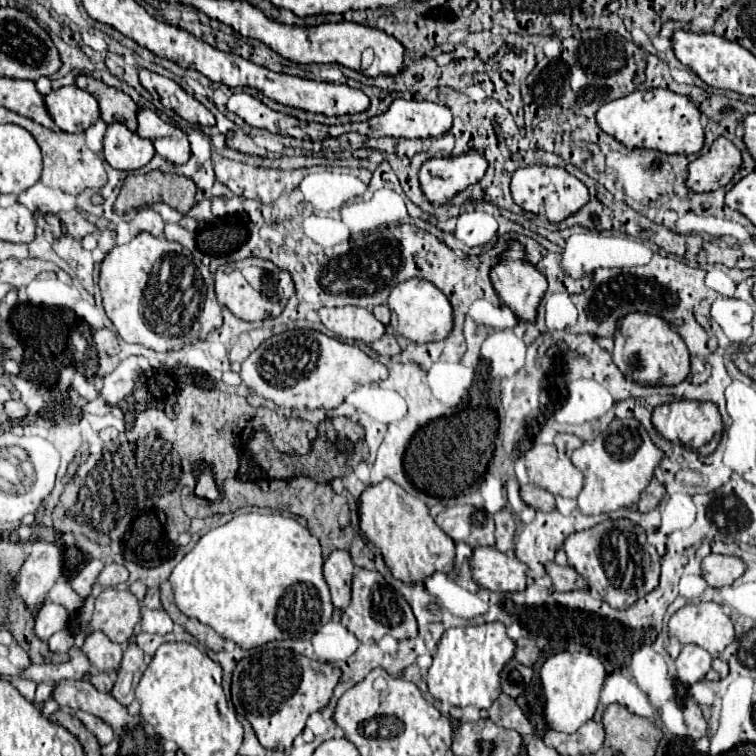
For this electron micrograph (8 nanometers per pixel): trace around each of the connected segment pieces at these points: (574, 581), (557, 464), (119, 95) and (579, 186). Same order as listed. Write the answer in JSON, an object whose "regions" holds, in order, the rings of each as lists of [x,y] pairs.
{"regions":[[[[548,561],[544,567],[546,567],[546,573],[550,575],[556,591],[574,591],[574,589],[578,589],[582,585],[580,575],[576,573],[576,569],[568,567],[568,565],[562,567],[562,565],[554,563],[554,561]]],[[[534,445],[526,453],[526,469],[530,483],[554,495],[576,499],[582,491],[584,475],[568,457],[560,457],[554,445]]],[[[80,73],[76,77],[76,85],[88,93],[92,93],[100,105],[100,117],[106,123],[124,123],[130,131],[136,131],[136,103],[124,93],[106,83]]],[[[532,165],[524,169],[516,169],[510,183],[512,199],[524,211],[546,217],[552,223],[560,223],[568,215],[576,213],[580,207],[588,203],[588,189],[586,185],[570,175],[564,167],[548,167],[548,165]]]]}

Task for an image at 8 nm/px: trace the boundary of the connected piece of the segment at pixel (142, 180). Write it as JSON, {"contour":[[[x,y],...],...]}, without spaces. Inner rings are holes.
{"contour":[[[150,171],[146,175],[128,173],[122,191],[114,203],[116,213],[126,213],[152,203],[168,203],[182,215],[196,205],[198,187],[192,179],[176,173]]]}

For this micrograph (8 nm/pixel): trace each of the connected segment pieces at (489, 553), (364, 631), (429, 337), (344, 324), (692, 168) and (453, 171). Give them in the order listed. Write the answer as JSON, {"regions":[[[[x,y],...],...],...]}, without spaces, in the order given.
{"regions":[[[[474,547],[470,557],[472,579],[490,591],[526,589],[526,567],[516,559],[500,553],[496,547]]],[[[358,569],[354,575],[352,603],[342,613],[342,625],[348,631],[352,631],[360,641],[368,639],[378,641],[384,635],[392,635],[394,639],[408,639],[414,637],[418,631],[416,617],[410,605],[404,601],[404,597],[396,595],[396,591],[386,583],[386,579],[378,571],[368,571],[368,569]]],[[[408,279],[404,283],[398,283],[388,297],[388,307],[398,319],[398,333],[410,341],[416,341],[416,343],[440,341],[448,337],[448,333],[452,331],[450,301],[434,283],[426,279]]],[[[322,307],[320,319],[328,331],[336,333],[342,339],[374,343],[380,335],[386,333],[386,327],[364,307]]],[[[718,137],[710,151],[688,165],[688,187],[696,193],[716,191],[724,187],[734,173],[742,167],[742,155],[736,145],[726,139]]],[[[476,149],[458,157],[428,159],[420,167],[420,185],[430,203],[446,203],[458,191],[480,181],[486,173],[488,161]]]]}

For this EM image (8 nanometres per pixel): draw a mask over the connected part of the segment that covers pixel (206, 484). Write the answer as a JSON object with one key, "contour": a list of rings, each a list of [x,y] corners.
{"contour":[[[200,465],[200,469],[196,469],[196,495],[208,501],[216,501],[218,499],[218,487],[214,483],[214,473],[208,465]]]}

